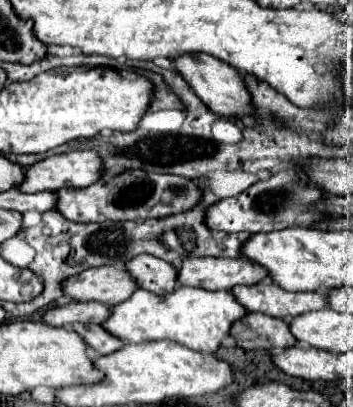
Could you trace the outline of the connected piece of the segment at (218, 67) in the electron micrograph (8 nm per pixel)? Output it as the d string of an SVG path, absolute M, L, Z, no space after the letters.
M182 54L170 62L178 70L178 74L192 86L192 90L202 98L202 102L210 106L210 110L222 116L238 116L250 110L250 94L246 94L242 76L226 62L220 62L210 54Z

